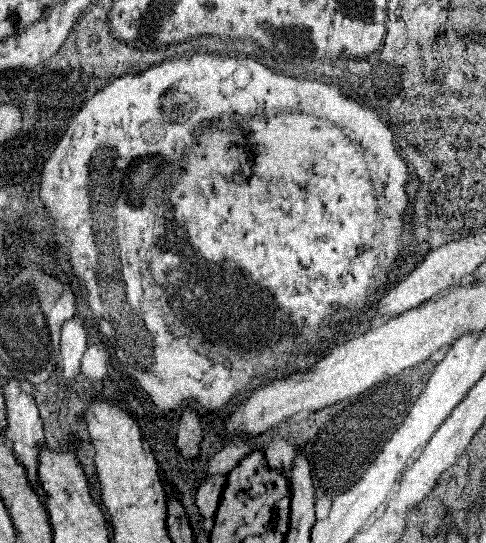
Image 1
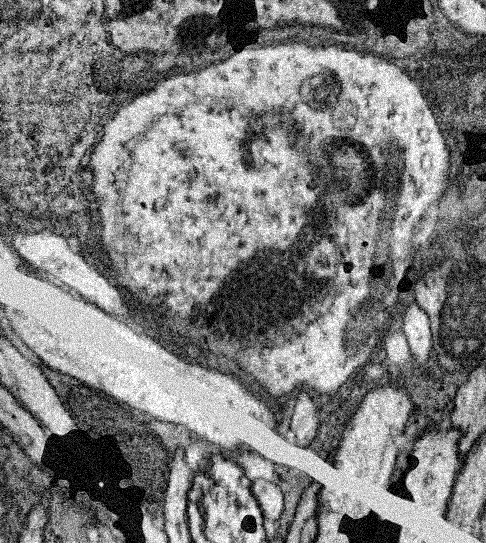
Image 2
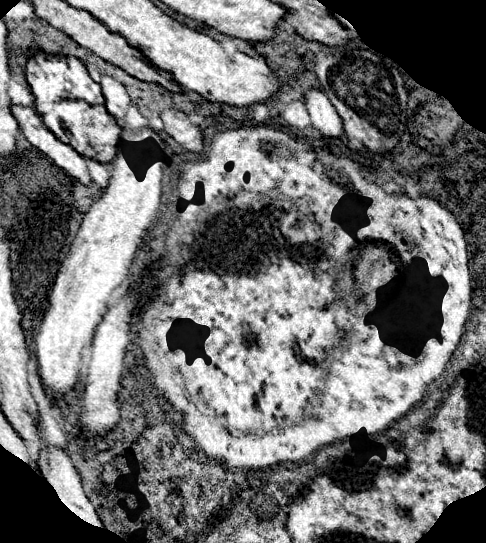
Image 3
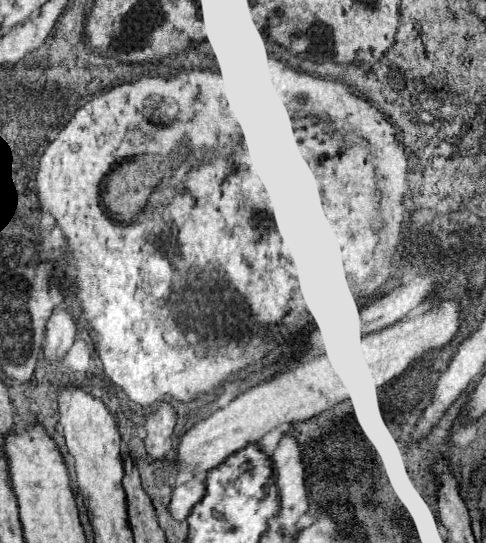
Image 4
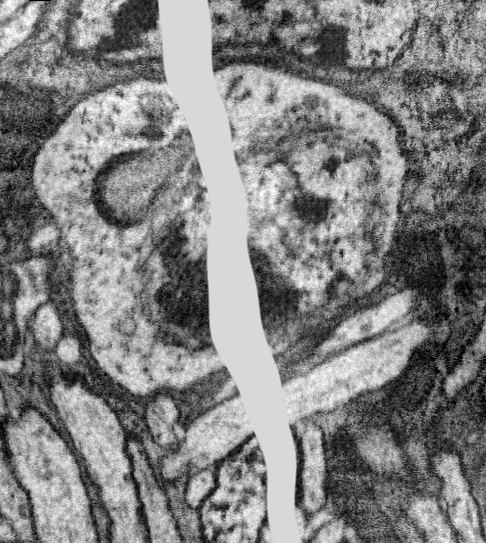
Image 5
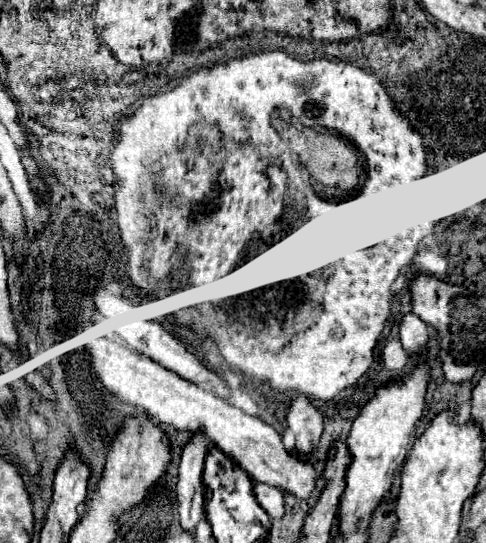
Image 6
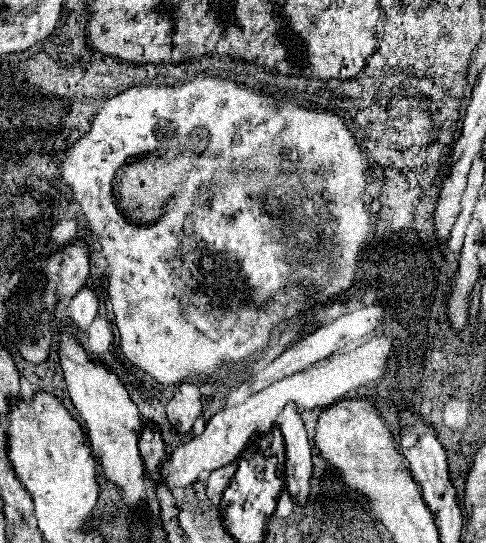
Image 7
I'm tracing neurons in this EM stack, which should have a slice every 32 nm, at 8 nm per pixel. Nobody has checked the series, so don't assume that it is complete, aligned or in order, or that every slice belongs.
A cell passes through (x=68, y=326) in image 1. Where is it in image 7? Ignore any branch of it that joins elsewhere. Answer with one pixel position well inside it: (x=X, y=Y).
(x=83, y=309)

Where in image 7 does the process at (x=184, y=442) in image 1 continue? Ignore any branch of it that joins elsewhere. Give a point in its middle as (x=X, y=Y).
(x=182, y=411)

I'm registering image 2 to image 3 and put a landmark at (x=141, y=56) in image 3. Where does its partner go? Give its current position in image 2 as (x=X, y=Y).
(x=319, y=509)

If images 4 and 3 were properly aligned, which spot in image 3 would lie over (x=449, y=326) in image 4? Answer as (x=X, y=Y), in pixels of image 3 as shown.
(x=50, y=363)

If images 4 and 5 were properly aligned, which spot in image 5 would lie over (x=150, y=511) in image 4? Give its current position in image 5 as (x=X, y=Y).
(x=164, y=501)

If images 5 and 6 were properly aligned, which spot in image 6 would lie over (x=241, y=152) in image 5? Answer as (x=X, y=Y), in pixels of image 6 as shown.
(x=261, y=138)

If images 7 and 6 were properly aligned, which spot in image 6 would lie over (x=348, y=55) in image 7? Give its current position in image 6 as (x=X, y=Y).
(x=132, y=44)

